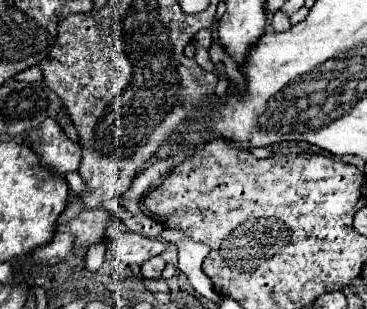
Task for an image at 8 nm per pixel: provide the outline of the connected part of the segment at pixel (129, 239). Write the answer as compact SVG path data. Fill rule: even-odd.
M125 232L121 238L113 242L115 256L127 266L141 266L149 258L161 254L167 246L161 240L151 240L135 232Z

